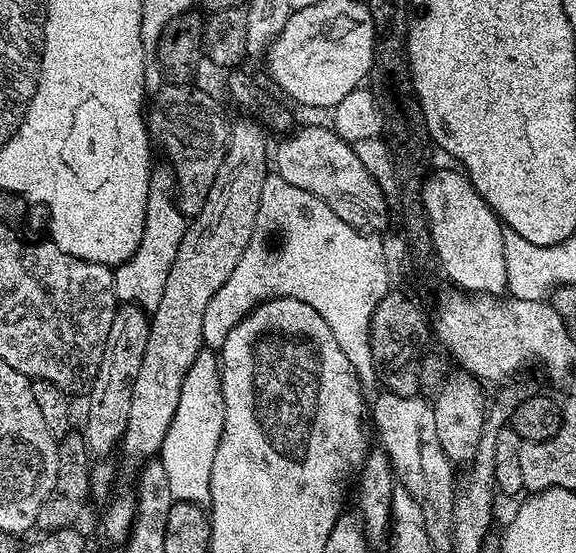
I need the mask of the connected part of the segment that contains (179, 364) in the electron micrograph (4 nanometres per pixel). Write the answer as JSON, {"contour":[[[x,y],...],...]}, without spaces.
{"contour":[[[244,117],[232,123],[229,147],[223,156],[223,164],[215,176],[215,184],[211,184],[211,192],[203,208],[188,223],[175,262],[165,282],[163,296],[157,308],[152,311],[147,348],[139,364],[139,376],[135,376],[133,381],[131,412],[127,416],[125,437],[122,438],[120,445],[129,458],[149,460],[160,455],[161,445],[167,436],[167,428],[171,428],[171,420],[175,416],[175,408],[179,408],[179,392],[183,376],[187,376],[195,356],[203,349],[203,312],[207,312],[207,304],[215,296],[215,292],[227,282],[227,277],[231,276],[243,252],[249,247],[249,241],[255,236],[259,196],[263,193],[265,175],[271,170],[271,150],[270,147],[269,150],[265,147],[266,131],[262,123],[252,117]]]}

